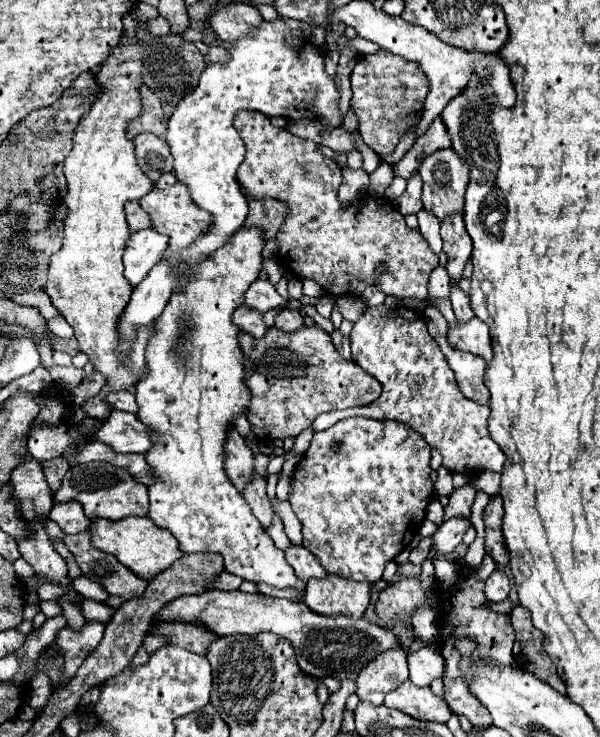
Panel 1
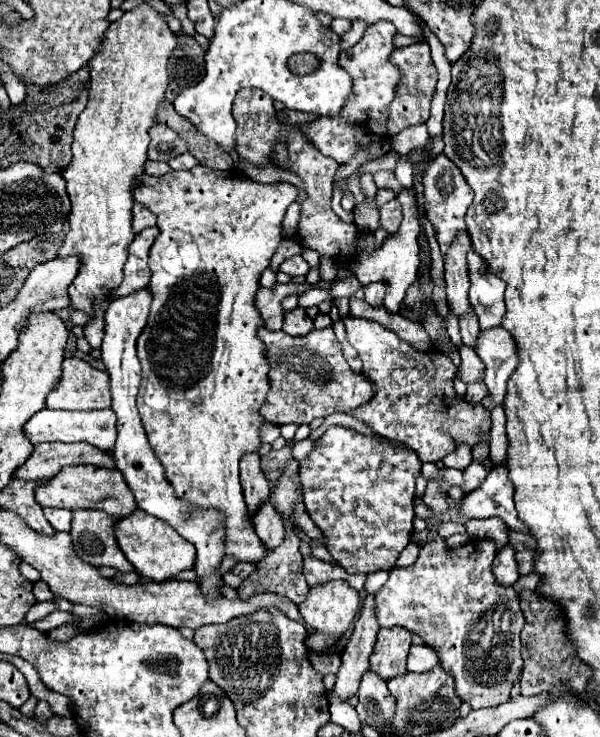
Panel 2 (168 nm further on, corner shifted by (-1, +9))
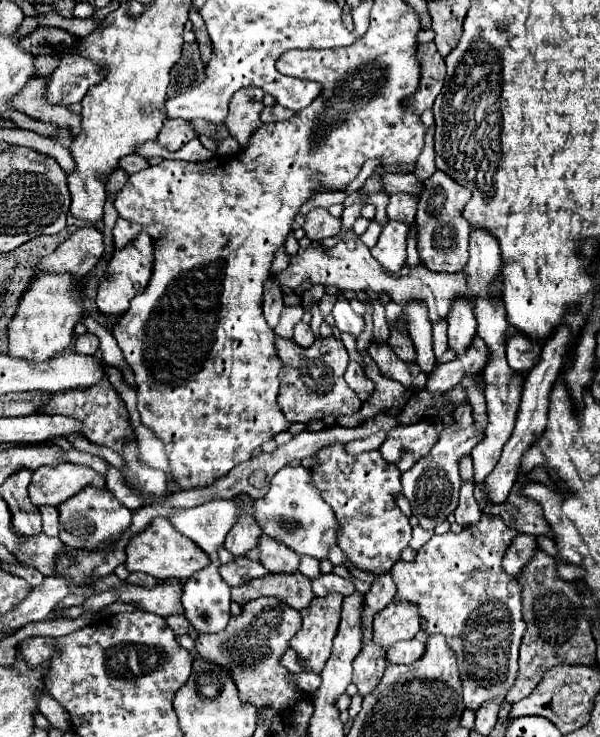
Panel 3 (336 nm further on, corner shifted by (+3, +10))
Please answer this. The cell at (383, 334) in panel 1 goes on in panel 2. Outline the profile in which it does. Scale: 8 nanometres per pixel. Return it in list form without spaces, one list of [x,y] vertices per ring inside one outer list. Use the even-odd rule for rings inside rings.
[[[345,317],[343,323],[347,341],[359,351],[363,361],[361,373],[377,387],[371,401],[347,411],[347,415],[367,423],[377,435],[415,449],[421,461],[441,461],[461,443],[473,449],[477,443],[489,441],[491,415],[481,403],[467,403],[467,399],[455,393],[455,365],[445,353],[437,349],[419,351],[391,329],[371,319]]]

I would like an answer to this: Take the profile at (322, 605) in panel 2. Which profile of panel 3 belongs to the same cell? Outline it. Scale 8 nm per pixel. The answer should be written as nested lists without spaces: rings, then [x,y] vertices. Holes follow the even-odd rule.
[[[329,594],[327,598],[313,598],[311,606],[301,610],[303,626],[291,638],[289,646],[297,652],[299,664],[309,672],[321,674],[331,654],[331,644],[341,620],[341,602],[343,598],[337,594]]]

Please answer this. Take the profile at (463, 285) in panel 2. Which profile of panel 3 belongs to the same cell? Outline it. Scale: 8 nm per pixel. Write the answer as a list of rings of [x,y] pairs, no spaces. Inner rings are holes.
[[[459,298],[459,302],[451,306],[451,314],[447,322],[449,322],[449,348],[457,356],[461,356],[471,346],[477,334],[477,320],[473,316],[471,304]]]

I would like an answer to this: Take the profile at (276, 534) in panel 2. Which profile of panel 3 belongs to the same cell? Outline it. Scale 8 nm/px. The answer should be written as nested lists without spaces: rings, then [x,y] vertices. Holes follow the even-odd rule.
[[[261,536],[259,554],[259,562],[271,574],[295,574],[299,570],[299,556],[293,550],[287,550],[287,546],[279,546],[279,542]]]

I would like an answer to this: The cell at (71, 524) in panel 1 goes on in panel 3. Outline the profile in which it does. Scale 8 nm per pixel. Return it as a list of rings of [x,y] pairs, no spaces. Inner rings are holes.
[[[43,506],[39,508],[43,516],[43,532],[47,536],[57,536],[59,534],[59,512],[55,506]]]

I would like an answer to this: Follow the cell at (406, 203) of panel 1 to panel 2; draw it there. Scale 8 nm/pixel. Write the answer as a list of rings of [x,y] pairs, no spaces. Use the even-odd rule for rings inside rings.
[[[403,189],[397,195],[401,207],[403,207],[403,223],[397,231],[397,235],[387,237],[385,243],[381,245],[381,249],[373,251],[373,253],[361,253],[355,265],[355,277],[363,283],[369,285],[373,281],[383,281],[387,285],[385,291],[385,299],[383,305],[387,311],[397,313],[401,309],[401,303],[405,299],[407,289],[413,285],[413,281],[417,279],[417,269],[419,269],[419,255],[417,255],[417,235],[419,235],[419,217],[417,217],[417,197],[411,189]]]

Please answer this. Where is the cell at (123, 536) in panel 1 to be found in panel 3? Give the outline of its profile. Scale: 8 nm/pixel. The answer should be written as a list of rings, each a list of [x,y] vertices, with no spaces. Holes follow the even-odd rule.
[[[157,518],[147,530],[143,530],[135,538],[131,538],[131,542],[127,546],[125,566],[129,572],[145,572],[159,580],[177,578],[177,580],[185,582],[195,572],[205,568],[209,562],[211,562],[209,556],[191,538],[187,538],[185,534],[179,534],[179,530],[175,530],[175,526],[171,526],[171,522],[167,518]]]

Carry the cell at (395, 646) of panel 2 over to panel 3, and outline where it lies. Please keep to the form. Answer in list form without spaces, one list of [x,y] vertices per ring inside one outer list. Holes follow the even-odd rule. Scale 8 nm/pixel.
[[[391,602],[373,618],[373,640],[379,642],[383,648],[399,640],[411,640],[421,630],[419,624],[421,616],[415,604]]]

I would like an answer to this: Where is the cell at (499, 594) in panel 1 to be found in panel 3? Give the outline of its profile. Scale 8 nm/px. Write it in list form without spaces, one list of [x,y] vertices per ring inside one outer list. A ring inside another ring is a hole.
[[[519,534],[515,538],[515,542],[511,544],[511,550],[507,550],[507,558],[503,560],[503,568],[507,570],[507,574],[517,576],[533,558],[533,554],[537,552],[539,544],[535,536],[529,534]]]

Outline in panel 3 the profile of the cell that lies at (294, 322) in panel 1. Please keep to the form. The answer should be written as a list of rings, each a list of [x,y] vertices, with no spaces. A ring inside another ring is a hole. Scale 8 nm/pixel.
[[[299,322],[299,324],[295,326],[295,336],[293,336],[293,340],[295,340],[299,346],[309,348],[309,346],[315,342],[315,336],[313,336],[313,332],[311,332],[309,324]]]

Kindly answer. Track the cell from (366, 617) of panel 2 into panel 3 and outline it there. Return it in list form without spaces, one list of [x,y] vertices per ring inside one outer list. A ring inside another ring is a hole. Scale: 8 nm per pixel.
[[[389,572],[377,576],[377,580],[373,582],[371,590],[365,594],[365,606],[363,606],[363,642],[367,642],[367,638],[371,638],[371,622],[373,616],[383,610],[389,602],[393,602],[397,594],[397,586],[391,578]]]

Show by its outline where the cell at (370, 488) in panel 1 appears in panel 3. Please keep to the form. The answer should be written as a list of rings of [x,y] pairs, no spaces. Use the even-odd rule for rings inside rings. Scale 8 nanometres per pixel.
[[[329,446],[327,450],[321,450],[317,458],[321,464],[313,468],[313,478],[323,500],[339,518],[339,546],[345,550],[349,560],[365,572],[383,574],[391,570],[411,540],[409,520],[395,504],[395,494],[401,492],[401,474],[395,466],[387,466],[387,462],[383,462],[379,450],[363,452],[355,458],[347,456],[343,446]]]

